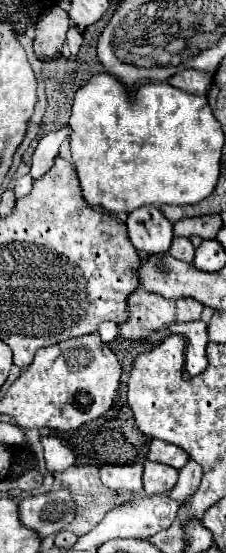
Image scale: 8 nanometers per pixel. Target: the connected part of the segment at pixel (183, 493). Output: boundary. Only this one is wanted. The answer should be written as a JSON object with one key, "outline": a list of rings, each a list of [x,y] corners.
{"outline":[[[189,460],[181,470],[179,470],[179,480],[177,484],[167,492],[169,500],[179,502],[179,508],[185,508],[185,504],[191,500],[195,490],[201,484],[201,466],[197,462]]]}

